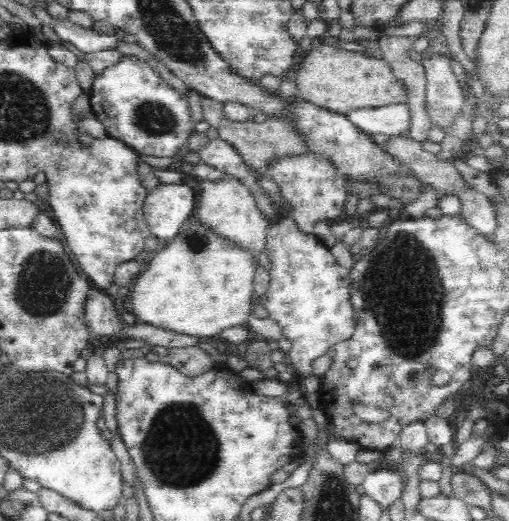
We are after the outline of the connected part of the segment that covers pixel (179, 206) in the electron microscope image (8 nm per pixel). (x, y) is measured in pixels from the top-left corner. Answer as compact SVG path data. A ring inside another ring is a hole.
M184 182L159 184L144 201L143 212L150 235L165 244L195 216L193 190Z

